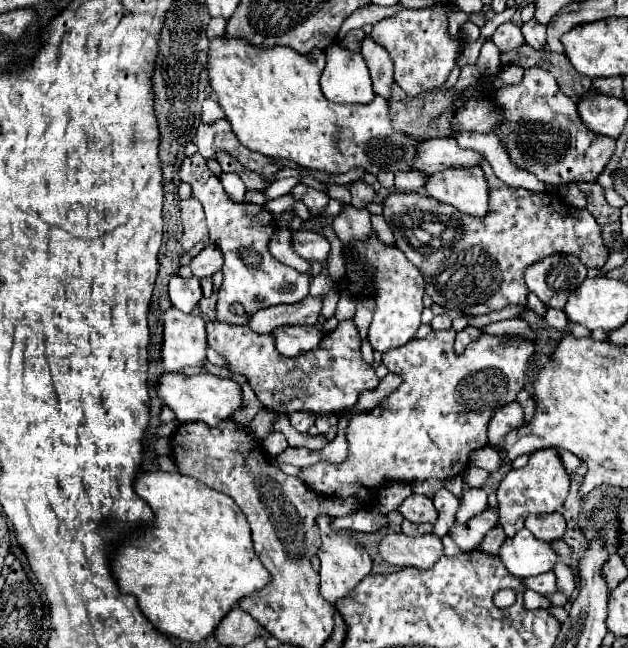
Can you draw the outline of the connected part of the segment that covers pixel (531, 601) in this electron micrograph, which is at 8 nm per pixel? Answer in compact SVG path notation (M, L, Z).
M527 589L524 593L524 604L527 609L548 608L551 603L540 594Z

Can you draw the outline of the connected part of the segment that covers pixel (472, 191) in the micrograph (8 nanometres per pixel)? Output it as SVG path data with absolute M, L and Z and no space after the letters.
M480 166L434 172L426 180L426 192L468 216L486 216L488 212L488 182Z

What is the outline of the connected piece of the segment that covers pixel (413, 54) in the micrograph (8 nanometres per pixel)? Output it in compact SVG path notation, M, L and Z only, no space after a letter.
M436 2L430 8L402 10L390 18L374 24L370 34L374 42L384 46L394 62L394 80L404 92L418 94L442 86L460 54L460 42L448 34L448 16L444 12L444 2Z

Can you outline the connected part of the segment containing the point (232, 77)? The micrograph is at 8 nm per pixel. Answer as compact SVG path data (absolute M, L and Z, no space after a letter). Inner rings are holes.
M216 38L210 42L210 48L208 48L208 78L210 78L210 88L216 92L216 100L220 104L220 108L224 110L226 114L226 120L232 124L232 132L236 134L236 138L240 140L242 146L246 146L248 150L254 150L254 152L260 152L264 156L270 156L270 158L286 158L286 160L294 160L296 164L304 166L304 168L312 168L312 170L326 170L330 174L344 174L348 170L352 170L354 166L362 166L366 172L372 172L372 174L378 174L382 170L388 170L388 172L396 172L396 170L410 170L410 156L414 156L414 146L400 146L400 132L394 132L390 128L390 118L388 118L388 102L384 96L376 96L370 104L334 104L334 102L328 102L322 92L320 92L320 74L322 74L322 68L324 68L324 52L318 50L318 52L312 52L310 56L302 56L298 52L294 52L292 48L286 48L286 46L272 46L272 48L258 48L258 46L252 46L248 44L246 40L238 40L238 38Z

